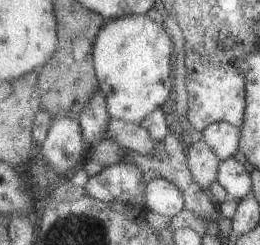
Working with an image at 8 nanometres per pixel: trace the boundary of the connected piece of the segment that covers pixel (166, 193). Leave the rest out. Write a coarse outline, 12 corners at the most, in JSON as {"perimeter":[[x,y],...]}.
{"perimeter":[[162,177],[146,184],[144,203],[172,218],[185,209],[185,195]]}

